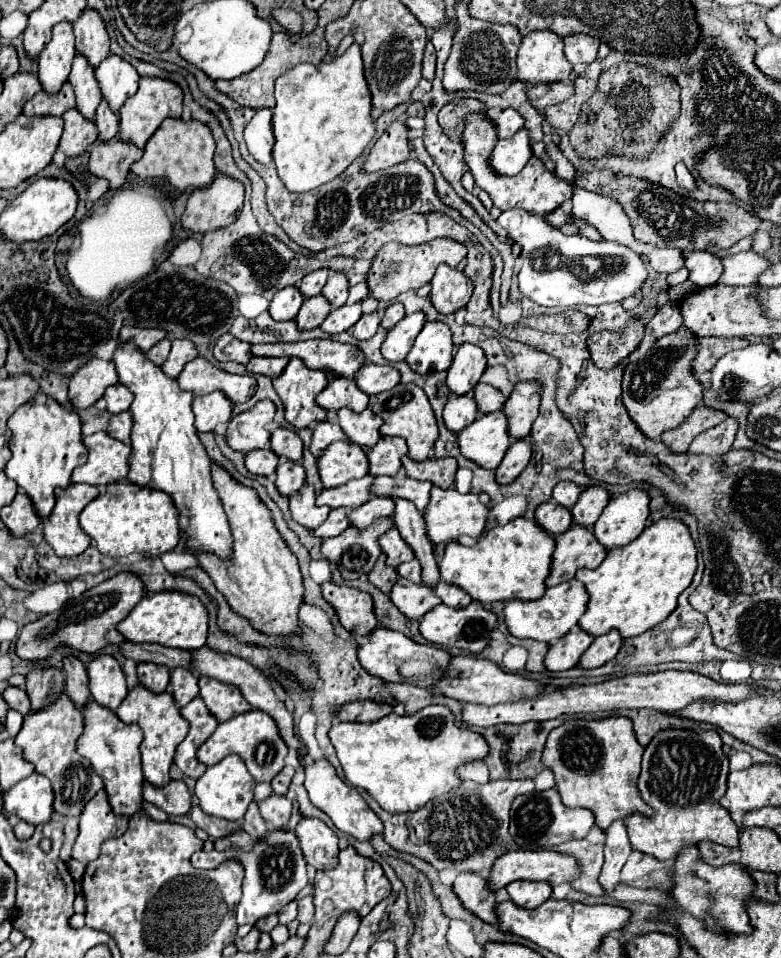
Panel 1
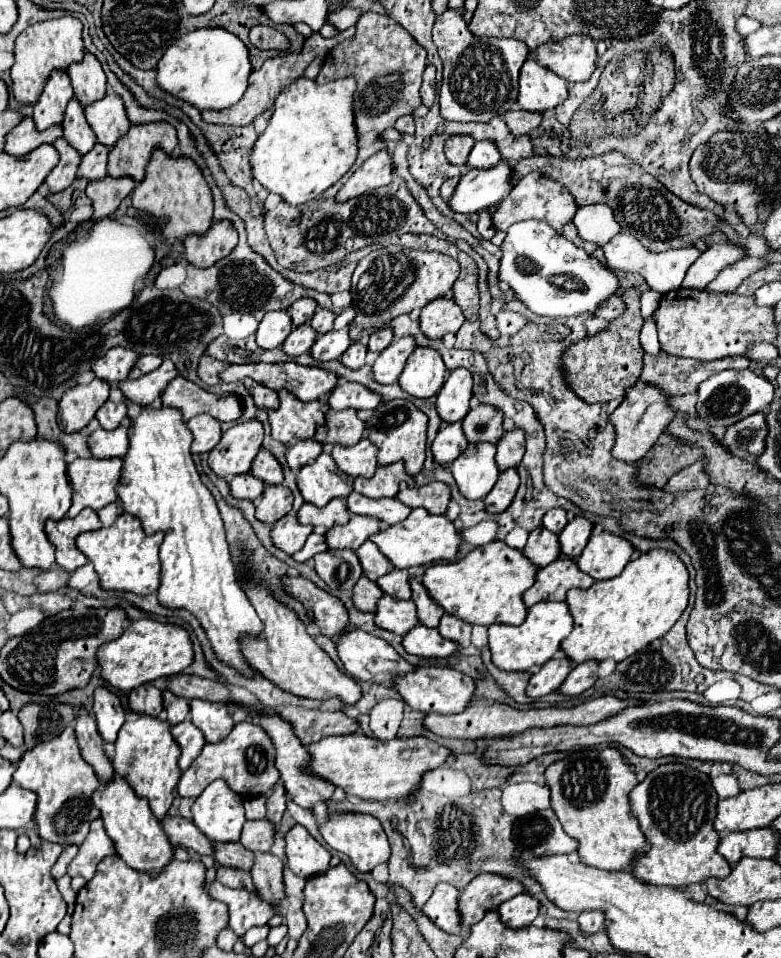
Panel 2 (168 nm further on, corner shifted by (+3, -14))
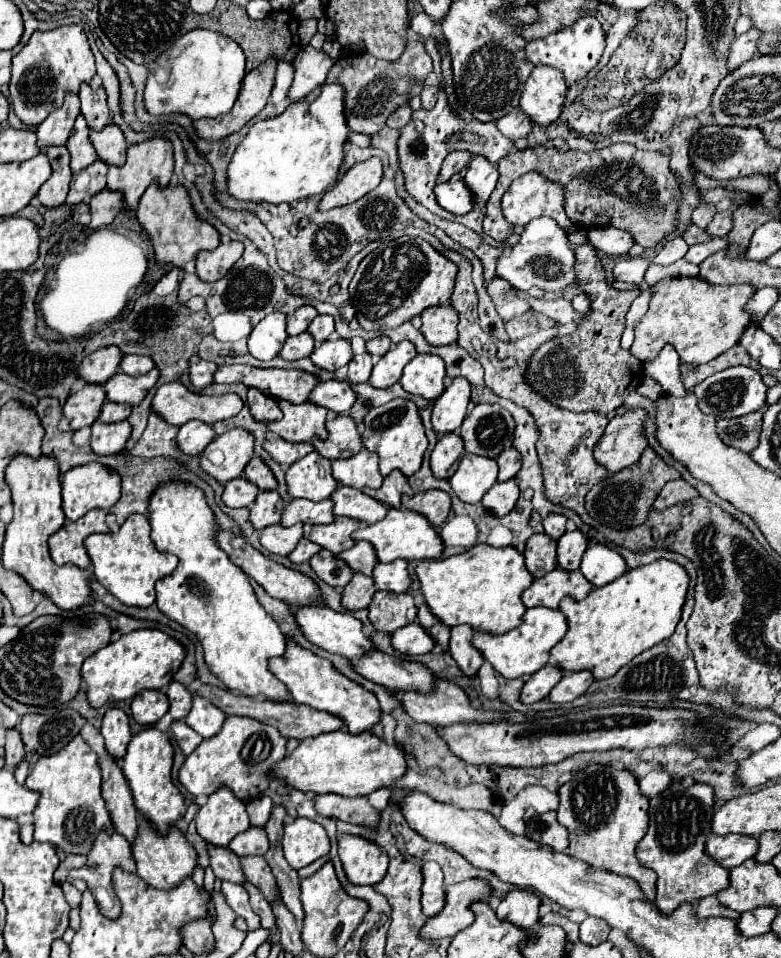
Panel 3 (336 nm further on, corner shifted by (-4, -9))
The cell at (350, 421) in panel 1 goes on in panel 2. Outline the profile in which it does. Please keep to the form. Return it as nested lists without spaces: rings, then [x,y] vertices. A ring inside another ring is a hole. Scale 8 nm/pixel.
[[[362,438],[358,444],[352,446],[342,446],[334,444],[332,448],[332,458],[336,460],[338,468],[348,474],[348,476],[372,476],[378,462],[376,462],[376,446],[368,440]]]

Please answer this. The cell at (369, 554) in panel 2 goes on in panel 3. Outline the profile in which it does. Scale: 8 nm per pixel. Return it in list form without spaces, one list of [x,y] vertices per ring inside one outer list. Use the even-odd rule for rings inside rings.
[[[357,541],[351,549],[339,553],[335,559],[345,561],[355,573],[371,575],[371,569],[375,567],[375,553],[371,553],[371,545],[367,541]]]

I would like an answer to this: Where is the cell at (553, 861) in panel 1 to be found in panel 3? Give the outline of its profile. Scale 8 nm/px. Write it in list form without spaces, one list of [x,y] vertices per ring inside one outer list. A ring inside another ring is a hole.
[[[463,881],[445,887],[443,909],[425,921],[419,931],[419,937],[425,941],[455,937],[459,929],[465,929],[473,921],[471,909],[467,909],[467,905],[471,905],[471,901],[489,899],[489,893],[491,891],[487,887],[487,881]]]

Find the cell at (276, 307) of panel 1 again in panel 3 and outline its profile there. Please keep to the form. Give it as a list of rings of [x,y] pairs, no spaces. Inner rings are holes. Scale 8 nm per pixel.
[[[269,313],[265,319],[261,319],[249,335],[249,353],[259,361],[269,361],[277,357],[279,349],[283,347],[283,341],[287,339],[285,323],[287,317],[283,317],[283,313]]]

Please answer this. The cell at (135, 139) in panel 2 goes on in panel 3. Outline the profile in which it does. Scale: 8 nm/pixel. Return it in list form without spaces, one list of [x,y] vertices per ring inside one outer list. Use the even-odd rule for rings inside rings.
[[[149,139],[149,141],[143,141],[139,145],[129,147],[127,163],[123,165],[123,169],[109,169],[109,173],[107,173],[107,189],[119,191],[123,195],[125,209],[135,213],[137,203],[139,203],[141,195],[145,193],[145,189],[153,181],[163,189],[165,185],[169,185],[171,175],[173,175],[173,149],[171,149],[171,143],[165,141],[165,139]]]

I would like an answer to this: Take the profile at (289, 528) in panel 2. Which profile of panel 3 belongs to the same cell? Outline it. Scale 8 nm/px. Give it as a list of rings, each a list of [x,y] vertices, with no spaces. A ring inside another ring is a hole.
[[[269,525],[267,529],[261,531],[259,541],[267,551],[275,555],[289,555],[301,537],[303,537],[303,525],[293,525],[293,527]]]

